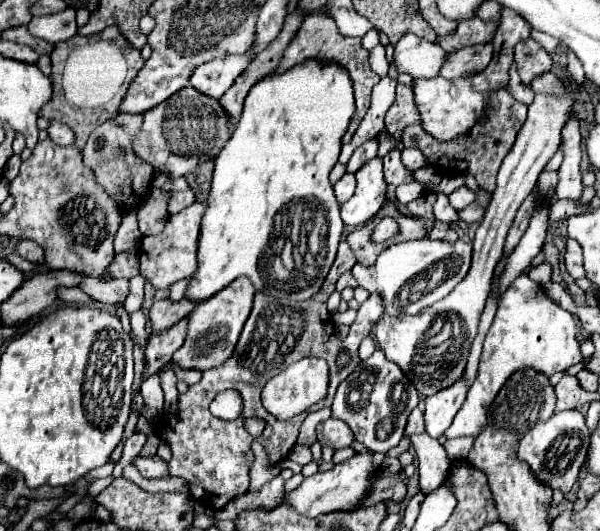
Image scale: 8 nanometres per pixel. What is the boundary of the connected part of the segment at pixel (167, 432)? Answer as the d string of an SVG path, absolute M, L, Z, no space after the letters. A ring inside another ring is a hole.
M343 240L339 244L337 258L323 282L323 290L319 290L319 294L315 294L315 298L309 298L307 302L291 302L287 298L271 298L263 292L257 292L253 310L251 310L251 314L243 326L243 332L235 344L233 356L229 360L225 360L221 366L205 370L201 382L189 386L189 390L185 394L179 394L177 410L171 414L163 414L163 418L157 422L157 434L161 440L165 440L169 444L171 454L173 454L171 462L167 464L169 476L183 478L187 484L191 484L193 496L197 496L211 510L221 510L235 496L245 494L249 490L249 470L255 460L251 444L253 444L253 440L259 440L259 438L247 434L247 430L243 426L245 418L261 418L261 420L269 422L269 426L273 428L273 434L269 438L261 438L261 444L263 444L265 452L269 454L269 464L277 464L279 460L287 458L287 454L295 446L301 422L307 418L307 414L313 410L331 406L337 386L357 368L359 362L353 358L357 356L357 348L359 348L361 340L371 334L371 326L375 320L359 322L357 334L355 334L357 338L349 338L349 342L337 342L337 336L333 340L327 340L327 328L331 330L333 326L331 326L331 322L327 322L327 306L325 306L327 298L331 296L331 292L335 291L337 278L343 272L349 272L355 266L355 262L357 262L355 254L351 252L349 244ZM343 350L349 352L351 360L349 360L349 364L339 366L337 354ZM305 356L325 358L331 368L329 394L327 394L325 402L317 402L315 406L311 406L311 410L307 410L287 422L271 418L271 414L267 414L267 410L263 410L263 404L261 404L263 386L275 374L279 374L283 368L287 368L289 362L301 360ZM229 388L237 390L243 398L243 414L233 422L219 420L209 412L209 404L215 398L215 394L229 390ZM197 488L201 488L205 494L197 494Z

